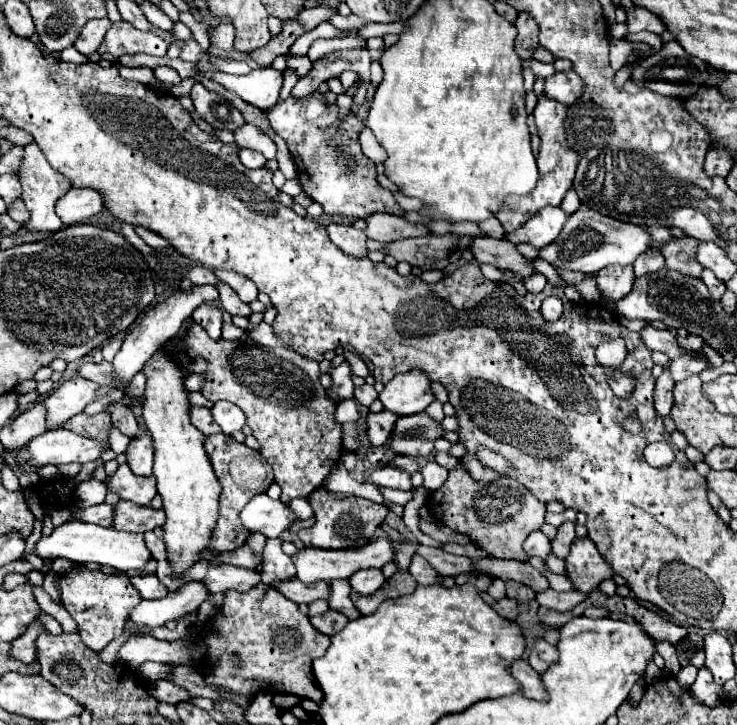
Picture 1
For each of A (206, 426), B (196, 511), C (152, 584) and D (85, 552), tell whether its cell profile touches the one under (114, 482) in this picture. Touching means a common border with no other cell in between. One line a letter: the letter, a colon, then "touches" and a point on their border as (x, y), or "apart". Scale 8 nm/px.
A: apart
B: touches (156, 482)
C: apart
D: apart

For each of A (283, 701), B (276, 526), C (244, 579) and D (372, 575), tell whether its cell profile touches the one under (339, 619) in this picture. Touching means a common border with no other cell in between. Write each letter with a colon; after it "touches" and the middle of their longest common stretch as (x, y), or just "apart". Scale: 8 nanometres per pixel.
A: apart
B: apart
C: apart
D: apart

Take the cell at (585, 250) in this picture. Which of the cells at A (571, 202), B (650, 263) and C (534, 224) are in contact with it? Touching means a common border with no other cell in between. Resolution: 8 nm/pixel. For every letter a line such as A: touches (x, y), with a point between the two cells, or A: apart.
A: touches (575, 210)
B: touches (641, 252)
C: touches (558, 234)

